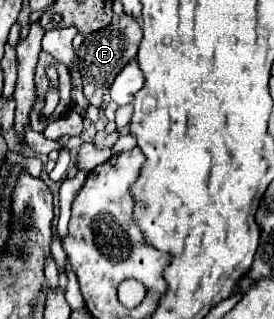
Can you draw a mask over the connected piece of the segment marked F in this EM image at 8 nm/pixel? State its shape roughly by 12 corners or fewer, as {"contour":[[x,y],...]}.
{"contour":[[114,16],[84,38],[84,96],[100,106],[116,74],[136,56],[140,24]]}

